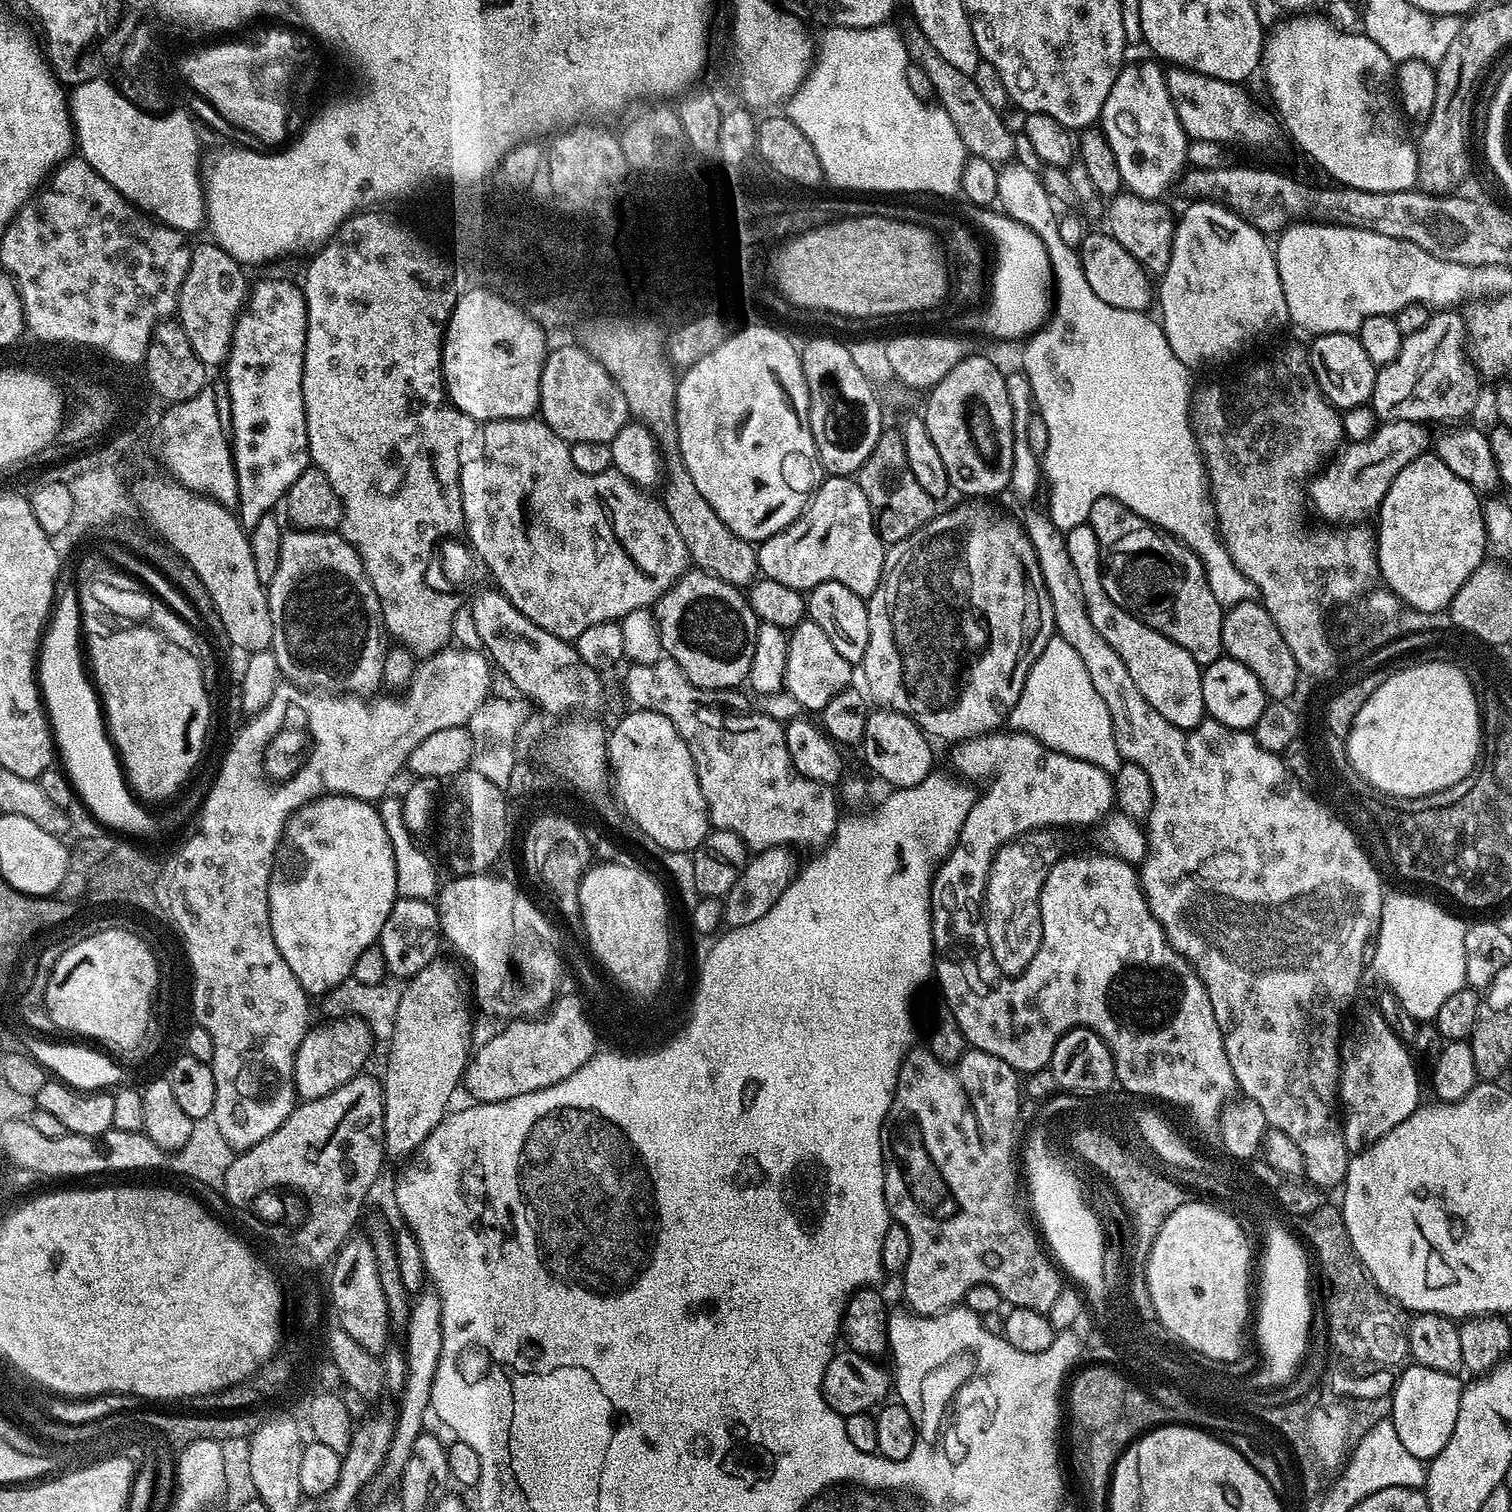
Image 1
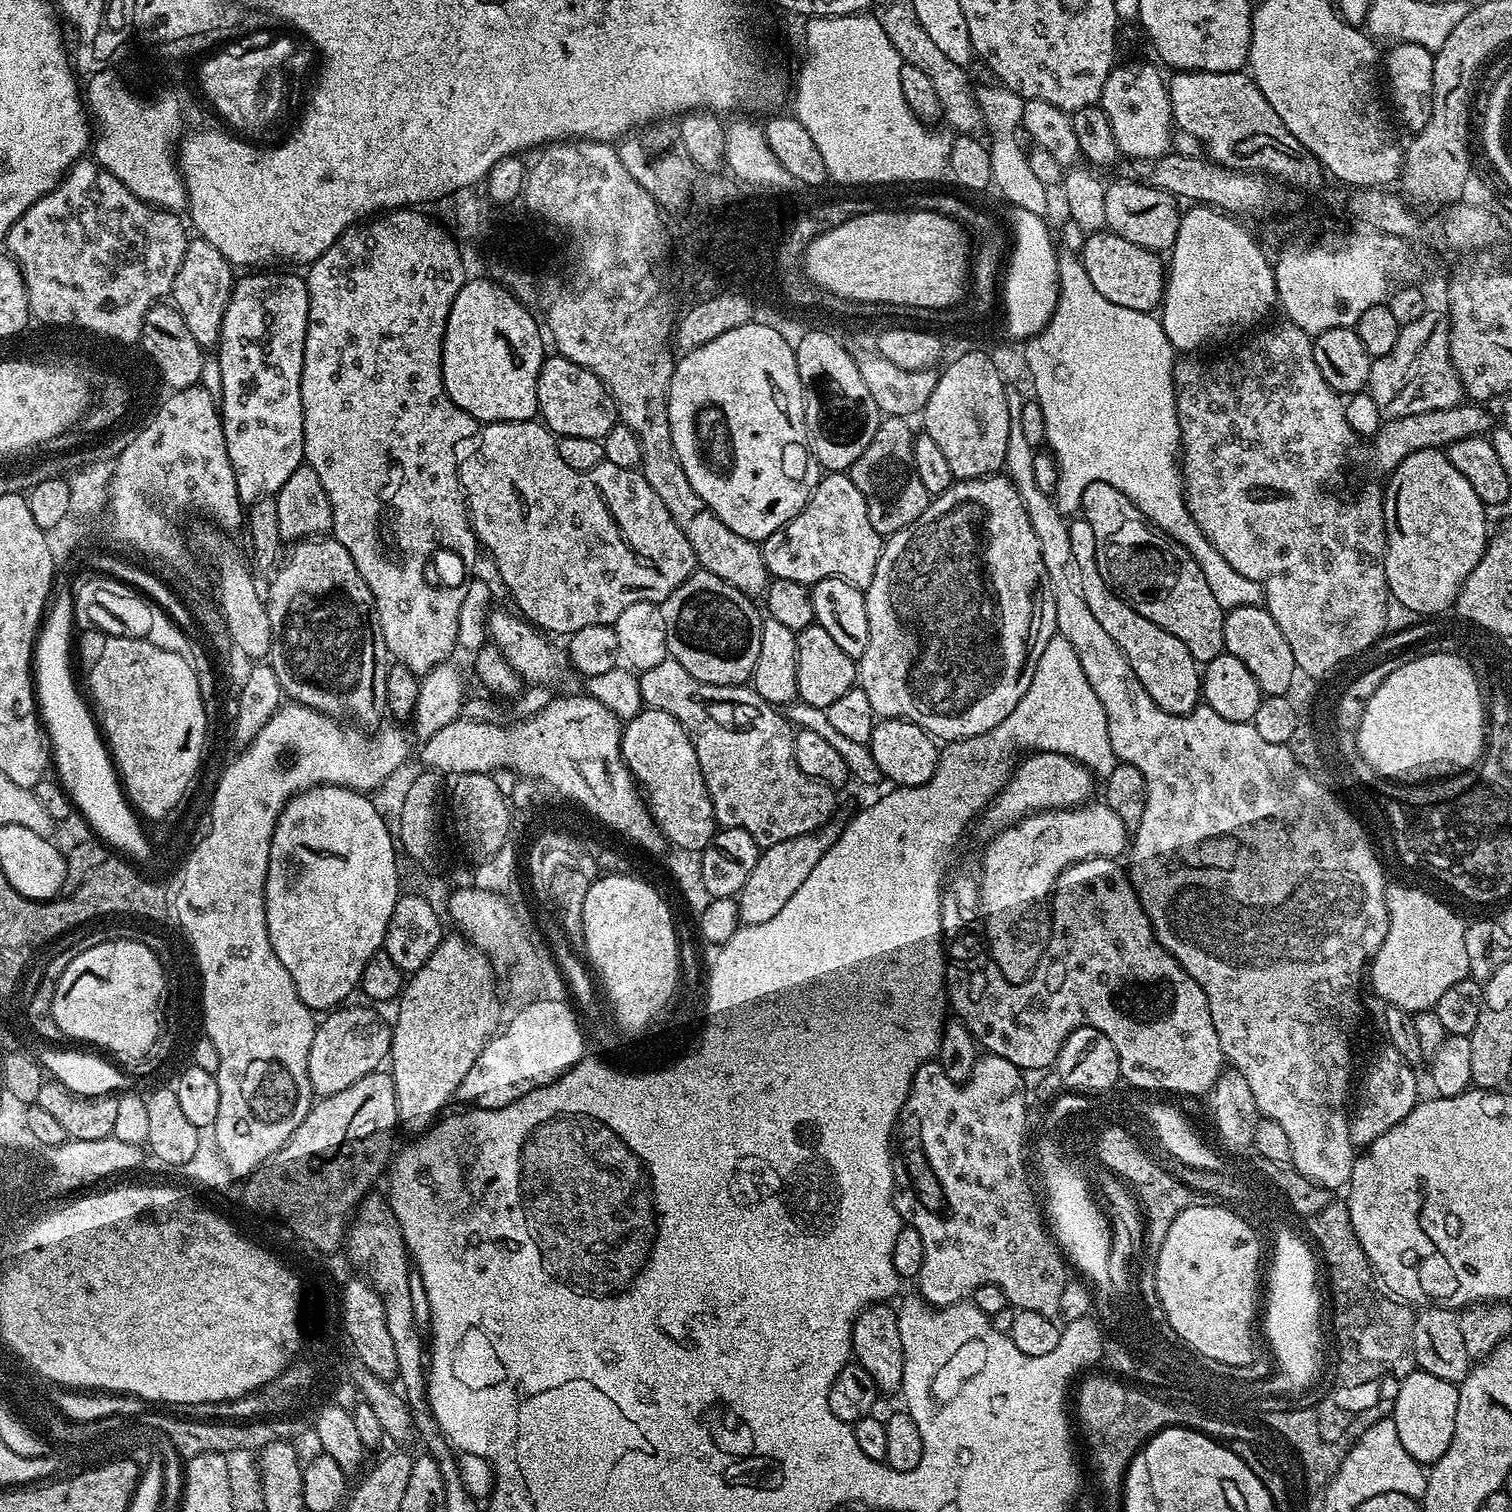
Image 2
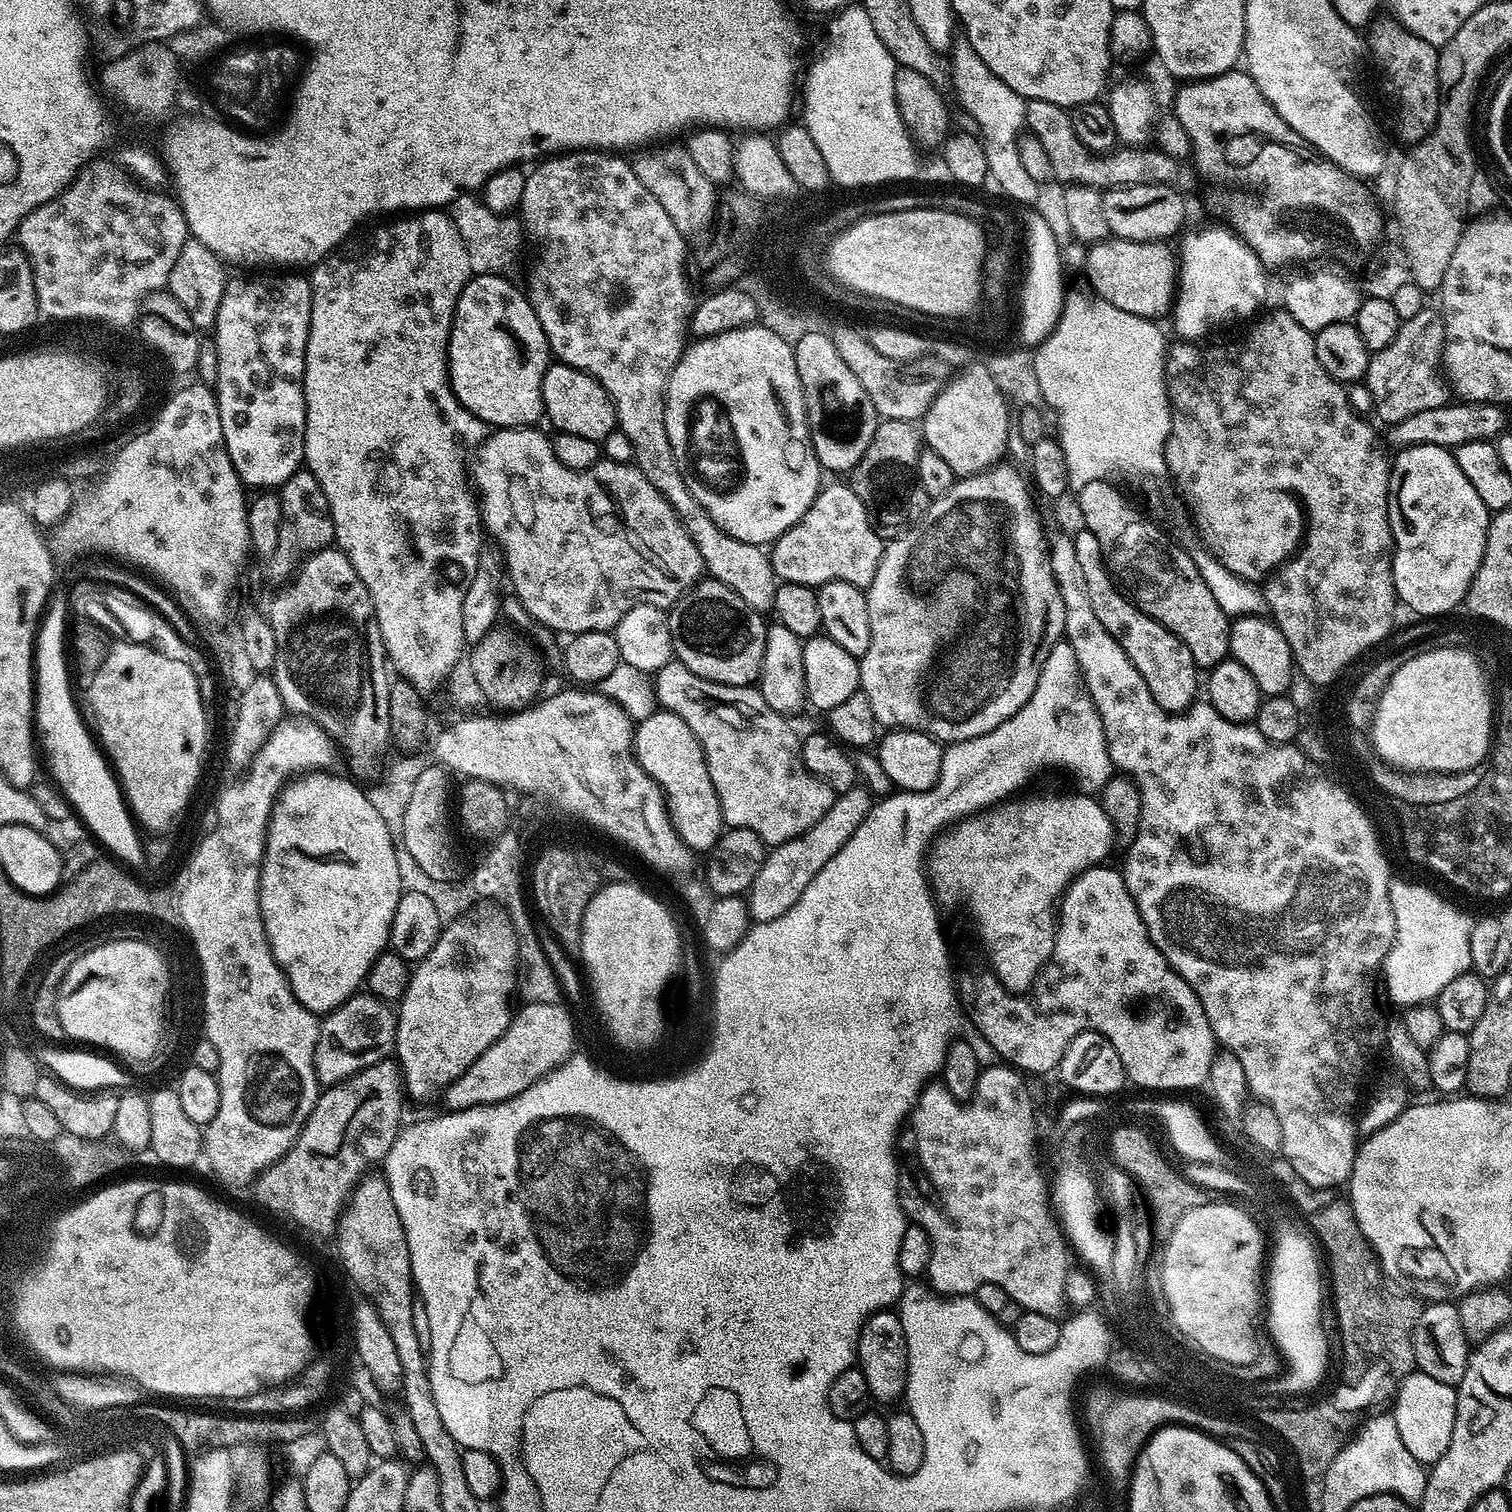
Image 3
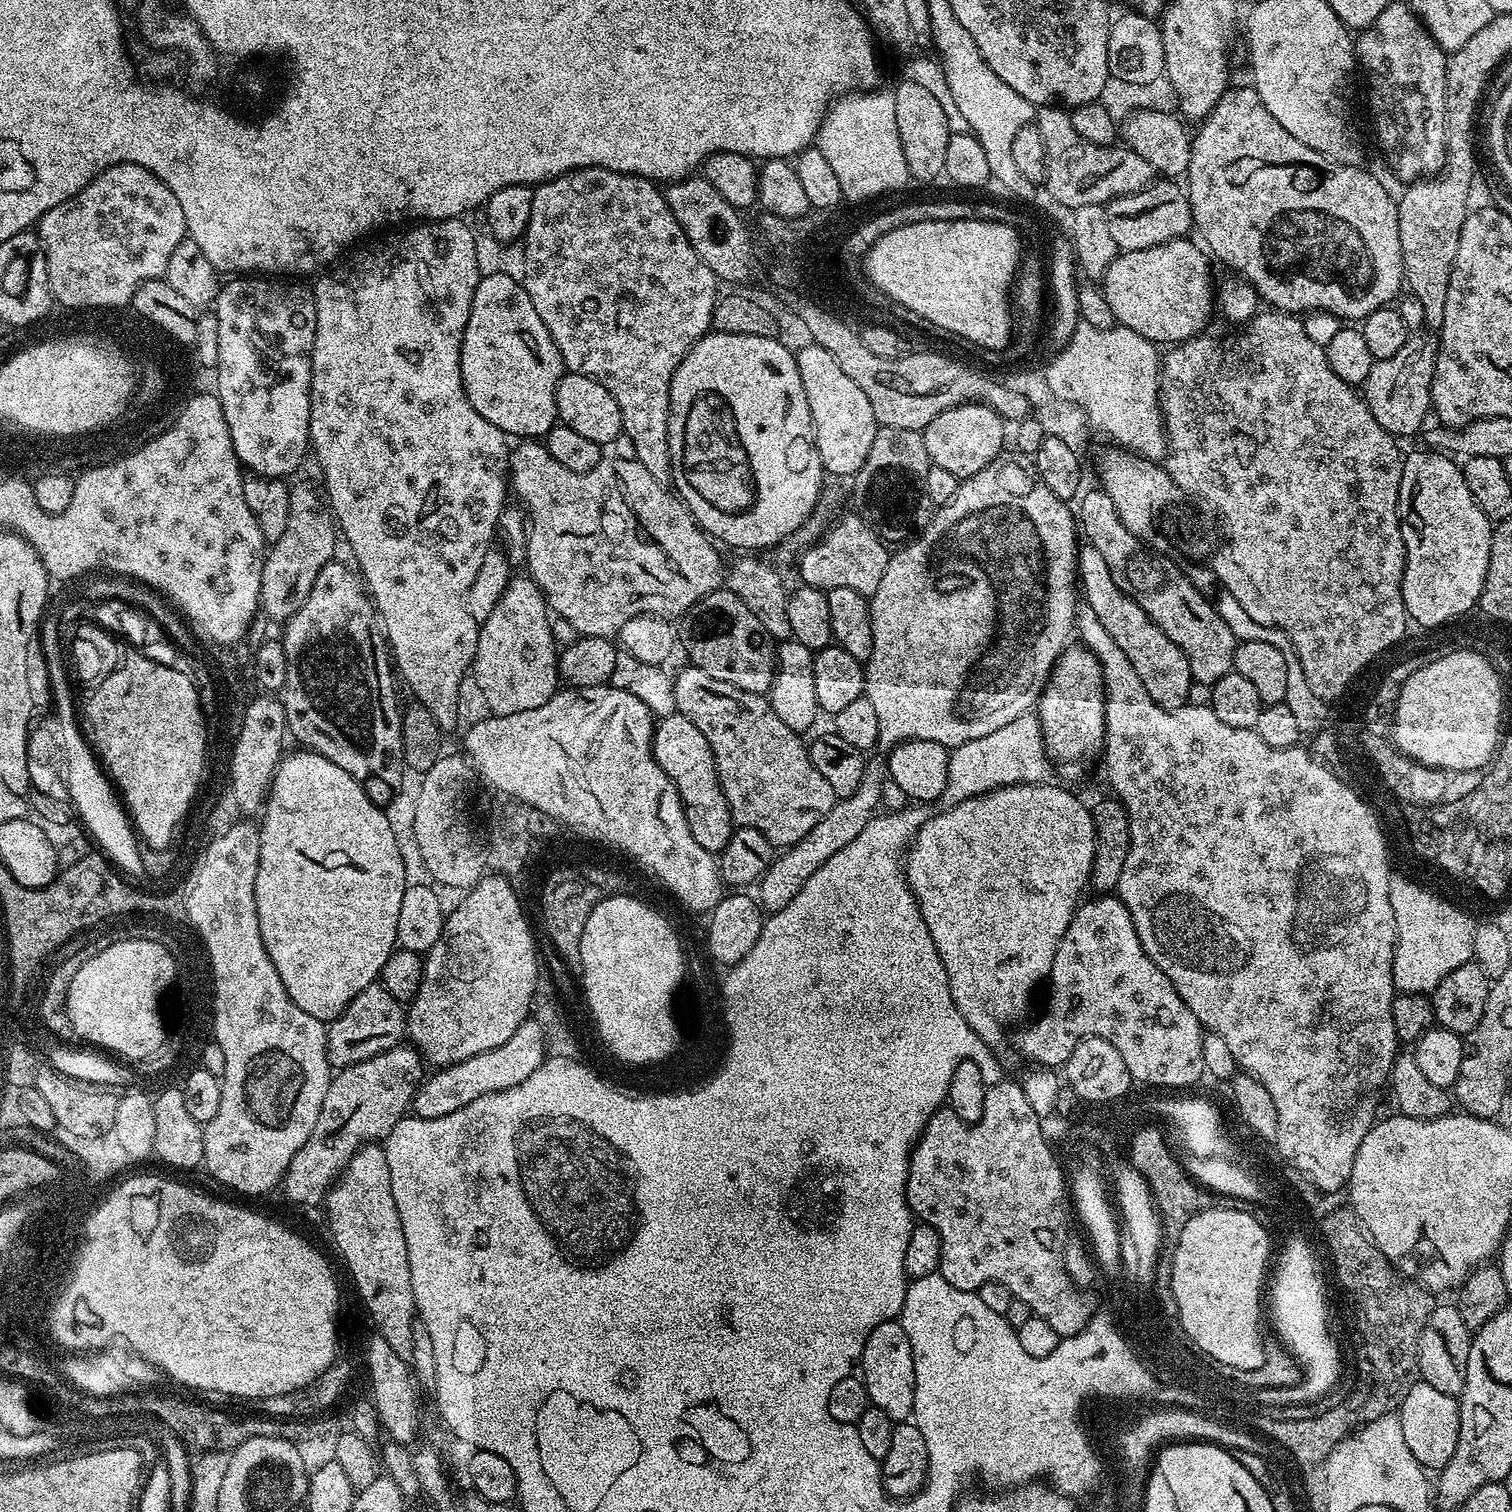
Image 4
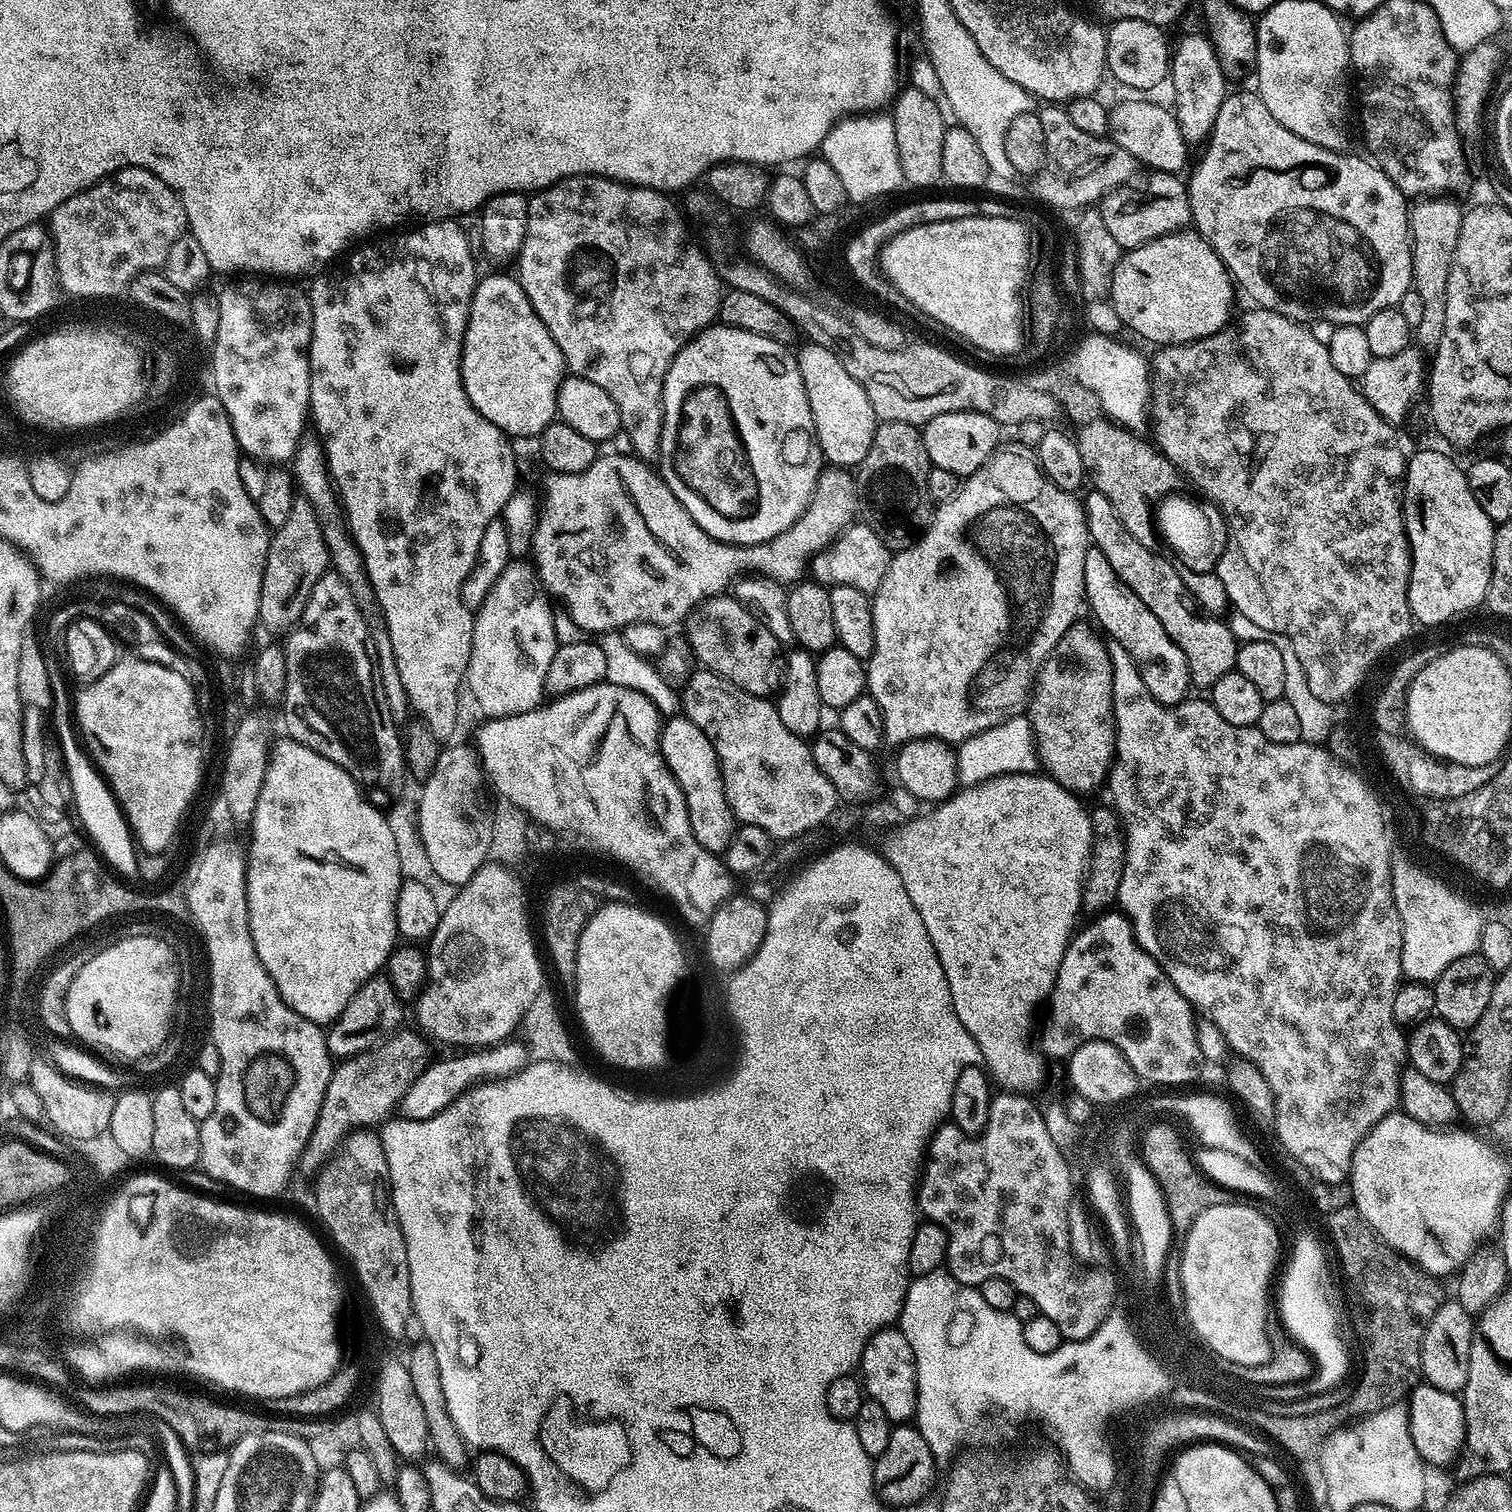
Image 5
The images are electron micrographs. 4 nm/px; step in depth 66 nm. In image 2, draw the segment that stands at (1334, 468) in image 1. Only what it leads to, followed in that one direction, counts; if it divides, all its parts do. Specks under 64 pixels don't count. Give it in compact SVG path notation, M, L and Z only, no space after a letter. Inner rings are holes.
M1461 402L1450 409L1428 410L1420 414L1385 419L1376 436L1376 460L1385 470L1397 468L1407 456L1418 450L1447 449L1448 445L1471 436L1483 436L1494 428L1492 416L1480 402Z

